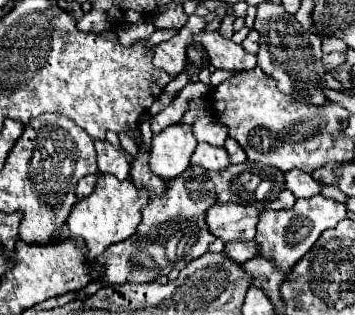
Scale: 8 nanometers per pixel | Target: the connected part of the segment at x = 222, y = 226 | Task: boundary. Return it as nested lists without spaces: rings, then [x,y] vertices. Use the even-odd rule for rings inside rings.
[[[215,204],[207,210],[207,228],[225,244],[235,240],[253,240],[259,210],[243,204]]]

